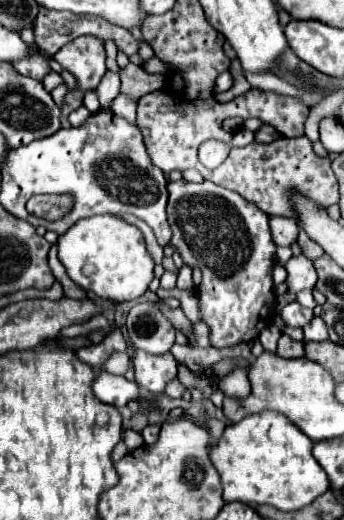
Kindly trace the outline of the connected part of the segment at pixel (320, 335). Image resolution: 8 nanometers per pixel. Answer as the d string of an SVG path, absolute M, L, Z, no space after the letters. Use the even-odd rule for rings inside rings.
M314 316L312 322L306 324L304 340L316 340L316 342L328 340L328 330L326 330L326 324L324 324L324 320L320 316Z

